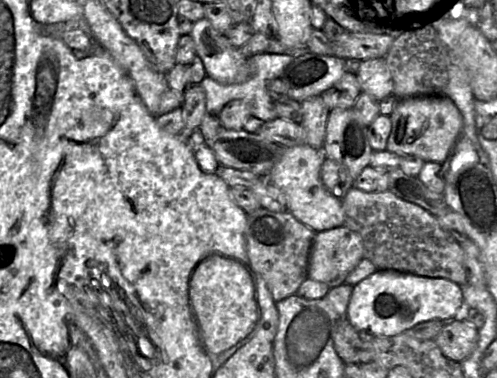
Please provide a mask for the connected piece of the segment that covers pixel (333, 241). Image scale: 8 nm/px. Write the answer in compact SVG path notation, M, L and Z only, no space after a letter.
M347 225L317 232L310 252L308 278L329 288L340 286L362 258L362 237Z

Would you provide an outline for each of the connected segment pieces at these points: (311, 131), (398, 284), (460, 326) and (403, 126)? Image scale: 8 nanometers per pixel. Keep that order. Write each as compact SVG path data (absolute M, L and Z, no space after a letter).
M320 95L304 100L301 105L303 112L301 124L307 130L307 143L317 150L322 150L330 110Z
M378 269L353 286L346 318L359 332L393 336L428 320L449 320L464 302L461 286L439 277Z
M452 320L443 325L434 340L447 358L461 362L476 348L478 329L467 320Z
M424 95L398 99L390 114L391 132L386 149L403 155L414 155L424 161L434 161L442 164L458 136L460 135L463 118L451 99L444 95Z

